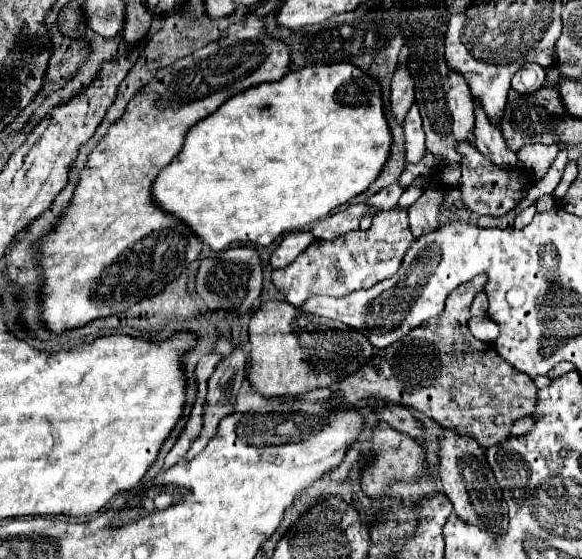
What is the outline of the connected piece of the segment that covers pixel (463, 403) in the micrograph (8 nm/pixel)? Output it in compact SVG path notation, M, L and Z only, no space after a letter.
M487 274L457 286L447 296L447 306L439 320L429 320L423 328L415 328L395 344L379 350L369 364L355 376L341 380L341 392L333 396L337 406L351 406L361 398L379 398L403 406L411 406L425 416L437 420L443 428L467 434L483 448L495 446L511 436L511 428L519 418L531 416L537 404L535 382L515 372L497 356L491 344L471 336L467 322L469 306L479 290L487 284Z

